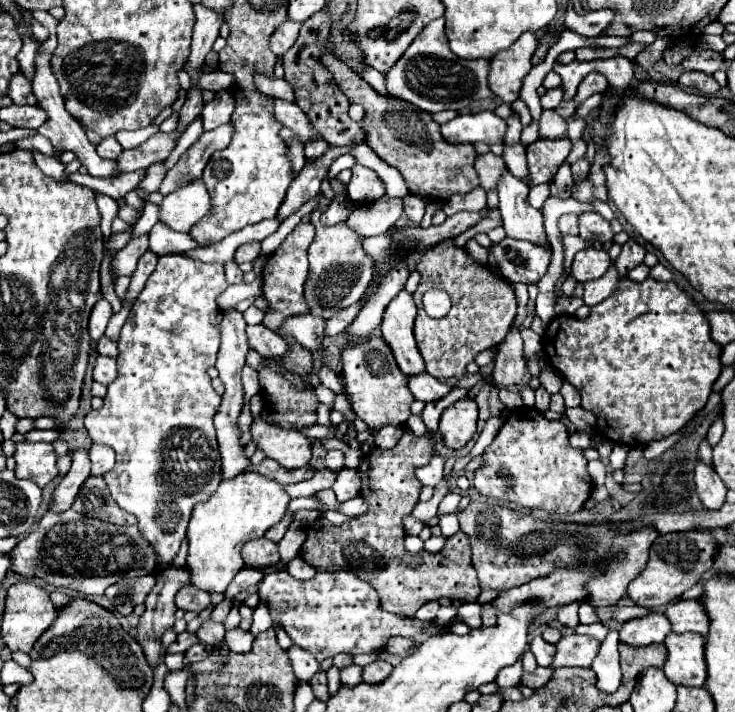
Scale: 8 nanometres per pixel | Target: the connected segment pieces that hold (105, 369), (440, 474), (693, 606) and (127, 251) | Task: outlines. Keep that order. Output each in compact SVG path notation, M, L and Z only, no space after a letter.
M100 355L94 365L94 381L100 381L104 385L112 383L112 379L116 379L116 369L118 369L118 365L116 365L114 357Z
M434 455L432 461L424 467L420 467L416 471L416 477L420 479L422 485L430 485L430 487L436 487L442 479L444 479L444 465L446 465L446 457L440 457L440 455Z
M682 599L666 607L664 615L672 623L674 633L686 633L694 631L700 635L708 635L710 629L710 619L708 613L704 611L704 605L700 599Z
M148 235L136 237L132 239L124 249L120 249L114 259L112 259L112 267L116 275L132 275L136 271L136 263L138 259L148 251Z

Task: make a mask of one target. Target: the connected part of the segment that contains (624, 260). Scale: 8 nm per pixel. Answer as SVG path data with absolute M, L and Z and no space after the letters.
M630 239L630 241L626 241L626 243L622 245L622 253L620 253L618 259L614 261L614 265L616 265L616 269L620 271L620 275L626 275L630 269L634 269L636 265L642 263L644 255L646 255L646 249L644 249L640 243L636 243L636 241Z

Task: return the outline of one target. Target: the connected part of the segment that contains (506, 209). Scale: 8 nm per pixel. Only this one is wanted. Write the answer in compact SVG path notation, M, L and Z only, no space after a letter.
M506 173L498 187L500 193L500 215L506 235L522 235L532 243L542 243L550 247L544 225L542 213L528 203L528 187L518 181L512 173Z

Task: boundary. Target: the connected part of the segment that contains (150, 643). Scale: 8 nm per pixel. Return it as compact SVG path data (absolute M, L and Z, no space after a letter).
M170 563L164 567L162 577L158 579L154 589L146 597L146 611L140 615L140 623L136 629L136 641L140 643L152 669L156 669L156 665L164 659L162 635L176 621L174 595L186 583L188 583L186 569L184 567L176 569Z

